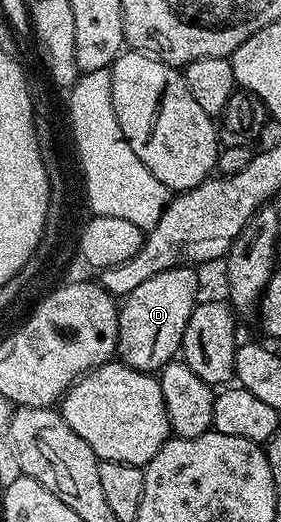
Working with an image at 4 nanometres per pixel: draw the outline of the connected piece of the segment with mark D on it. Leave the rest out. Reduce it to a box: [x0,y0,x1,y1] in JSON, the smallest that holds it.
[117,266,198,373]

